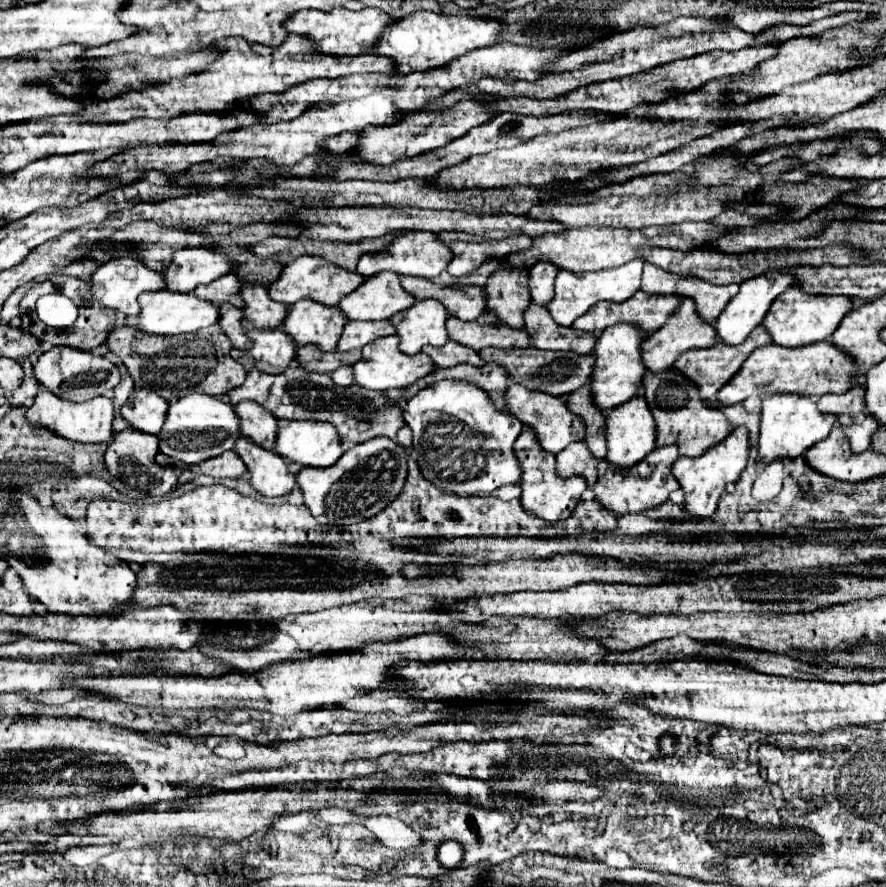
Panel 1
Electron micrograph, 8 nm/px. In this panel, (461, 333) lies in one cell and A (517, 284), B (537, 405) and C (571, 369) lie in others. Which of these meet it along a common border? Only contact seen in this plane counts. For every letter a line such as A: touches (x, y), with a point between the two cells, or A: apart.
A: touches (510, 326)
B: apart
C: touches (504, 349)

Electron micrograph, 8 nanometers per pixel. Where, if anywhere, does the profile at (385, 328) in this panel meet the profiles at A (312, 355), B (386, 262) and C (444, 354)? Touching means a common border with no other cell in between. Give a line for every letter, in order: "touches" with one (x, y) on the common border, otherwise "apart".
A: touches (348, 350)
B: apart
C: apart

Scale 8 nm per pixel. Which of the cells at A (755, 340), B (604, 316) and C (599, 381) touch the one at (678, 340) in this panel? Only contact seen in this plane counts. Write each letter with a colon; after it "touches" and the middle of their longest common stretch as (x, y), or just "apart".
A: touches (692, 348)
B: touches (667, 319)
C: touches (640, 354)

